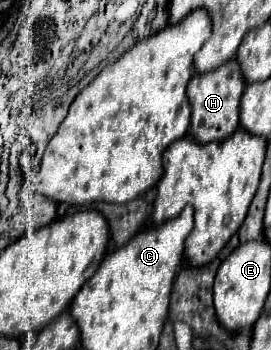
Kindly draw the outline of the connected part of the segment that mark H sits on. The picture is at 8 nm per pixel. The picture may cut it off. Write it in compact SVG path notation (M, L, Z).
M229 60L217 70L195 74L187 86L187 96L191 102L191 136L201 142L225 140L239 128L239 102L245 90L245 78L237 60Z

